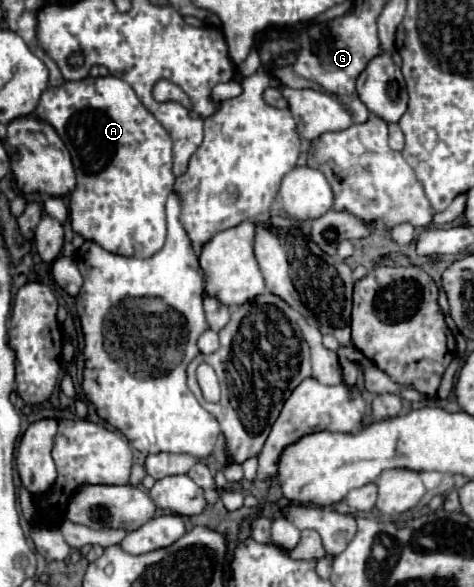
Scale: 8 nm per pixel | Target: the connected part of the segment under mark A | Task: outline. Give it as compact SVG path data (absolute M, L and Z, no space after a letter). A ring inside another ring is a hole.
M114 75L68 81L60 87L46 89L34 115L56 129L72 155L78 179L78 185L70 195L72 229L84 239L92 239L106 251L118 255L148 257L160 251L166 239L164 205L174 187L172 139L156 117L144 109L132 87Z

